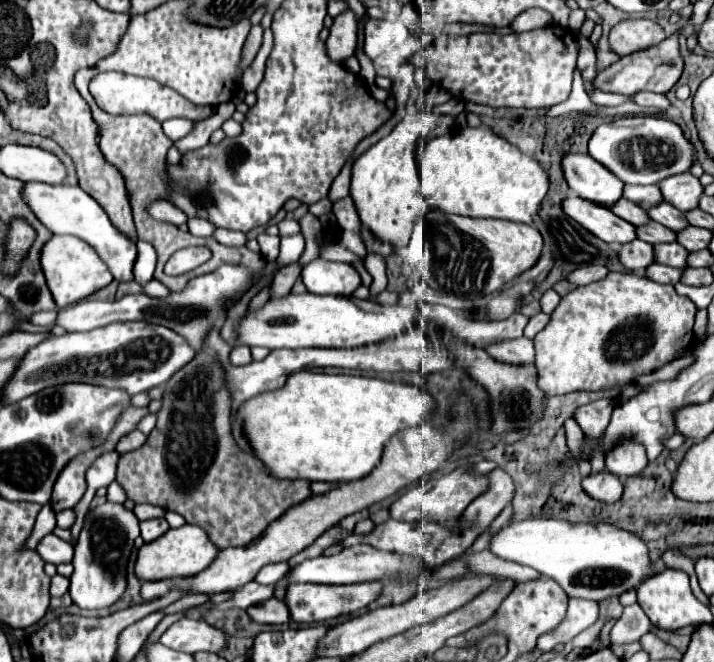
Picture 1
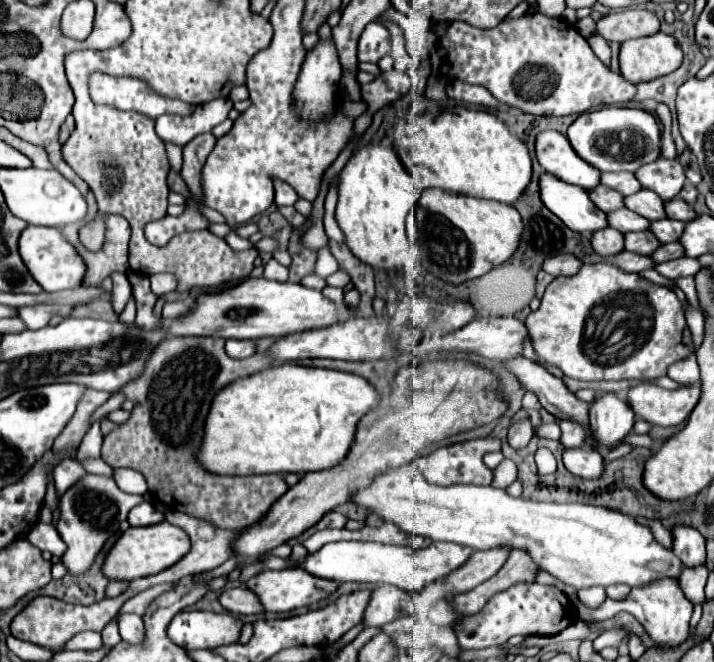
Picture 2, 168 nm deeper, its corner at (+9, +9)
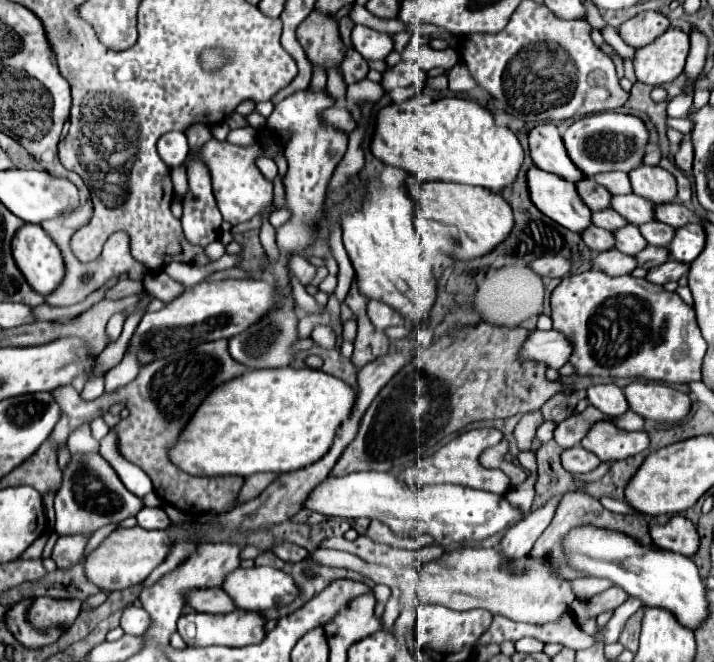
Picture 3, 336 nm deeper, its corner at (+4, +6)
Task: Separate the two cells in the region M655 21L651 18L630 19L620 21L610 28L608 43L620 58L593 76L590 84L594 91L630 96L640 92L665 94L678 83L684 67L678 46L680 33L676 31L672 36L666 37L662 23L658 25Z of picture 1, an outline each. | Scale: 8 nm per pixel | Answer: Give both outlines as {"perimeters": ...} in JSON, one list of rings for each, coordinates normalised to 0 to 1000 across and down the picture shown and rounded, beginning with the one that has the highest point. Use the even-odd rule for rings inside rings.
{"perimeters":[[[[898,27],[882,29],[866,33],[854,42],[852,65],[854,74],[863,83],[874,85],[917,71],[930,59],[929,38],[916,35],[919,29]]],[[[947,47],[917,71],[889,77],[882,83],[868,85],[866,92],[849,101],[846,107],[838,107],[828,119],[831,136],[839,136],[854,142],[880,142],[888,145],[896,139],[936,140],[950,125],[957,109],[957,88],[951,79],[952,50]]]]}

